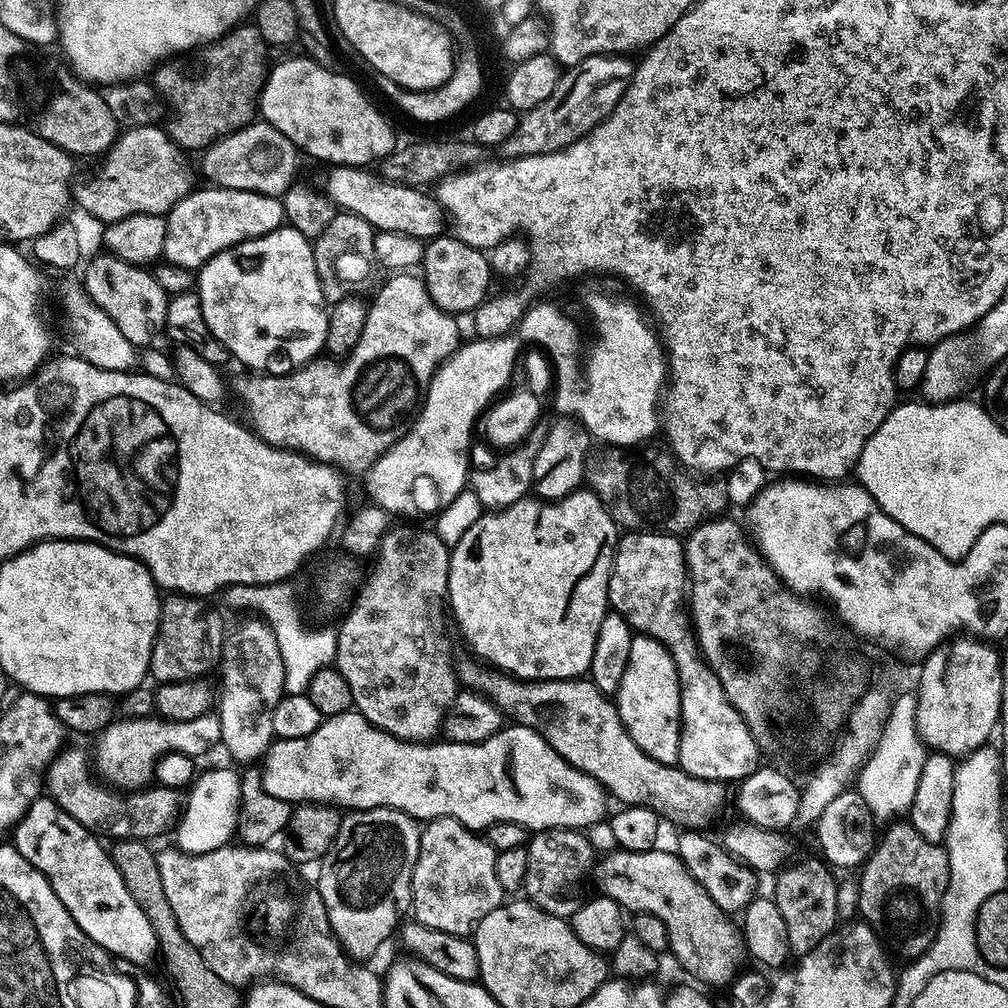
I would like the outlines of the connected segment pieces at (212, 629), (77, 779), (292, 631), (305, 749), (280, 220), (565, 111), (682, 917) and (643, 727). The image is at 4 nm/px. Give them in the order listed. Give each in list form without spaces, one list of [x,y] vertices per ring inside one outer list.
[[[172,594],[163,601],[162,607],[160,609],[160,629],[156,631],[156,641],[152,647],[152,667],[150,669],[151,679],[156,679],[155,683],[157,685],[162,684],[177,684],[183,680],[198,680],[207,677],[207,672],[217,667],[222,659],[222,653],[224,651],[224,641],[226,639],[226,631],[224,632],[224,620],[215,612],[212,608],[207,608],[205,601],[203,599],[197,598],[195,596],[186,596],[183,594]]]
[[[68,746],[46,769],[47,795],[82,826],[101,833],[109,832],[116,840],[145,842],[152,842],[155,836],[163,832],[171,833],[175,829],[182,815],[181,801],[164,800],[165,793],[156,786],[128,795],[115,794],[95,779],[92,781],[88,777],[88,768],[90,772],[90,760],[84,757],[83,750]]]
[[[287,583],[279,584],[231,584],[223,589],[224,604],[228,608],[249,608],[249,613],[259,614],[264,623],[272,627],[276,635],[278,650],[282,654],[284,667],[284,690],[290,696],[307,693],[310,678],[323,668],[329,667],[336,659],[336,633],[328,628],[304,628],[292,601],[292,592]]]
[[[349,710],[321,719],[318,730],[306,738],[294,738],[293,740],[273,739],[272,747],[268,749],[263,757],[262,779],[266,794],[274,798],[282,798],[289,802],[307,802],[309,804],[323,804],[325,806],[335,806],[341,810],[359,810],[361,808],[393,808],[399,812],[405,812],[417,822],[427,822],[438,818],[454,818],[462,822],[462,826],[473,830],[487,830],[491,824],[498,822],[518,822],[518,826],[531,830],[533,833],[544,832],[547,828],[575,828],[577,830],[587,830],[593,824],[601,823],[609,815],[609,801],[606,799],[604,787],[590,774],[575,768],[566,758],[559,756],[550,745],[534,730],[530,730],[521,724],[501,727],[490,738],[486,738],[477,744],[454,744],[451,742],[413,742],[411,740],[399,740],[389,732],[381,732],[375,728],[361,712]]]
[[[197,187],[167,212],[163,254],[167,263],[176,264],[179,268],[199,270],[220,252],[270,234],[285,223],[284,201],[279,196],[267,196],[250,190],[207,187]]]
[[[620,54],[611,56],[586,56],[582,62],[565,67],[558,86],[554,86],[550,98],[538,102],[520,116],[518,126],[498,149],[504,160],[530,158],[538,154],[560,152],[578,138],[582,138],[594,126],[598,126],[618,106],[622,94],[628,88],[634,71],[633,61]]]
[[[617,850],[609,852],[603,857],[604,860],[604,888],[603,895],[614,898],[621,908],[632,914],[649,912],[654,914],[666,926],[668,935],[668,952],[673,956],[690,975],[701,985],[724,984],[731,985],[732,981],[740,975],[745,967],[746,949],[744,937],[729,913],[724,912],[710,898],[710,894],[703,888],[702,883],[695,880],[694,876],[683,864],[675,851],[660,852],[626,852]]]
[[[643,634],[633,635],[629,664],[614,693],[614,703],[624,729],[645,754],[663,764],[679,761],[680,679],[674,658],[670,658],[662,642]]]

